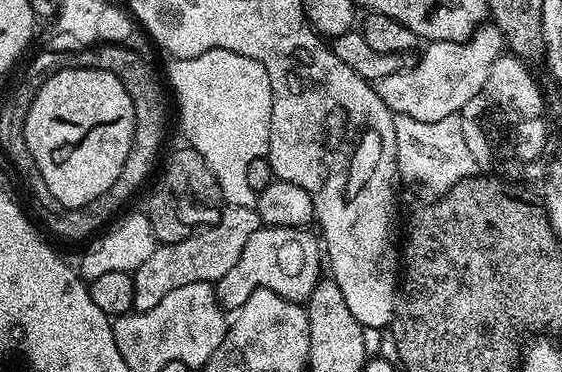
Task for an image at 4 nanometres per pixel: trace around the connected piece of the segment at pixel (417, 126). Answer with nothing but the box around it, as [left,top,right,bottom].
[394,115,479,193]

